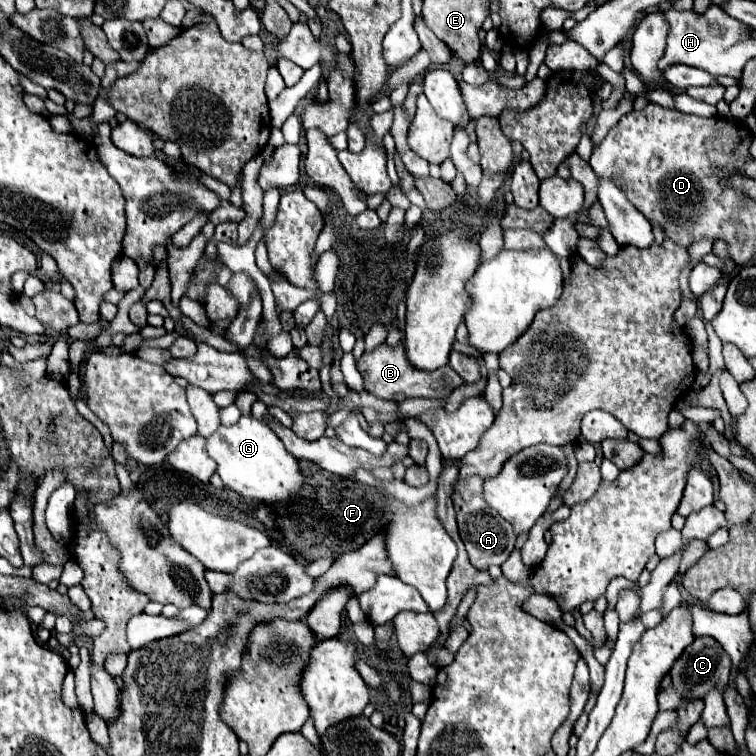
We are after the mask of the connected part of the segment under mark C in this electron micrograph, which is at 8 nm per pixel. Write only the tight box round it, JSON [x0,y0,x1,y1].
[659,637,731,711]

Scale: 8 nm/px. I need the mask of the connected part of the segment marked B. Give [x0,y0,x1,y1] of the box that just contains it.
[357,335,465,401]

